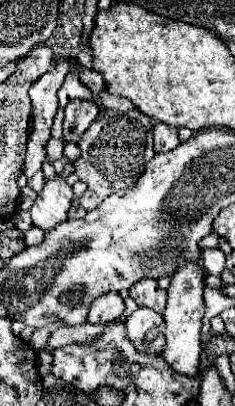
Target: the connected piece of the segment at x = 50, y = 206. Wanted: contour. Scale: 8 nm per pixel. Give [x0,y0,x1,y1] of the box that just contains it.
[30,175,74,231]

